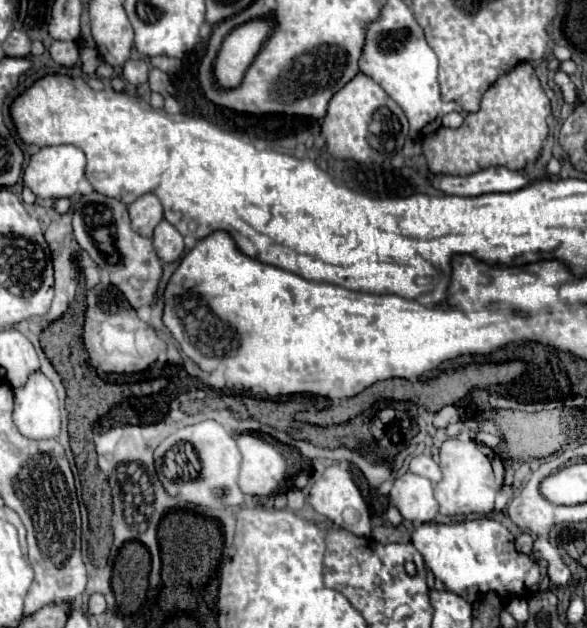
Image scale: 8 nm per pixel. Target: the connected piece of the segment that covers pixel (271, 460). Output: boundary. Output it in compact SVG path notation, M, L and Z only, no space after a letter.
M245 432L237 438L243 456L239 488L249 496L271 496L285 478L285 458L269 442Z

